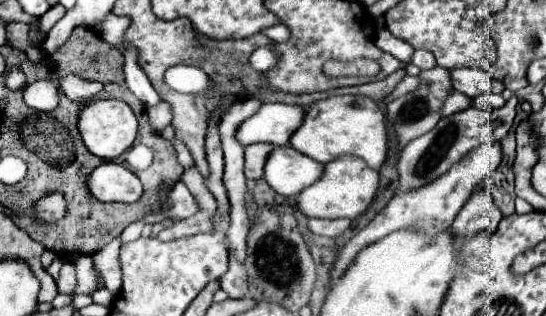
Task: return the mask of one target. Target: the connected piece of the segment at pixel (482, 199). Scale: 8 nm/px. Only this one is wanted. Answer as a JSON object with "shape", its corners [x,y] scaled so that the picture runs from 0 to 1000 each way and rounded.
{"shape":[[[881,598],[855,630],[848,661],[833,687],[826,725],[833,731],[833,744],[859,756],[863,744],[870,750],[881,731],[892,731],[896,718],[910,725],[918,693],[921,693],[921,680],[910,661],[910,649],[903,642],[896,598]]]}

